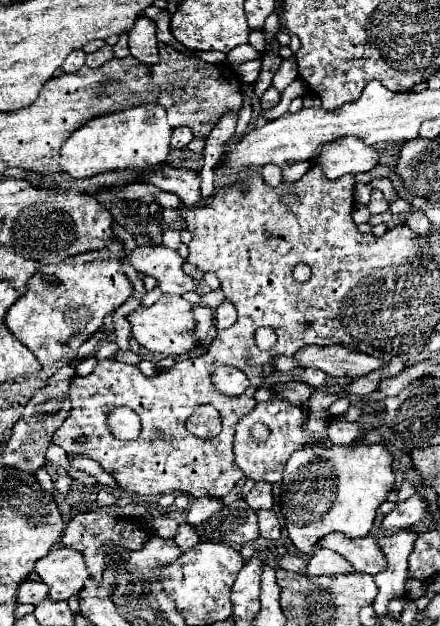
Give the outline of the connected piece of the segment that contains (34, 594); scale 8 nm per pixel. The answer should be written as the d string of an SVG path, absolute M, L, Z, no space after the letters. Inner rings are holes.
M25 580L23 586L19 586L19 596L17 602L19 604L39 604L47 598L47 586L43 586L43 582L33 582L33 580Z

